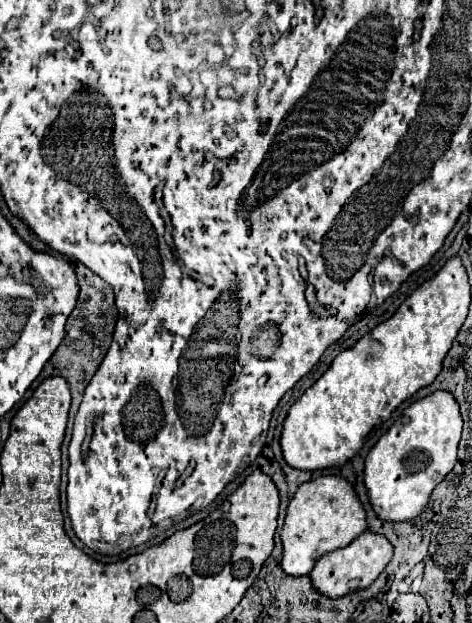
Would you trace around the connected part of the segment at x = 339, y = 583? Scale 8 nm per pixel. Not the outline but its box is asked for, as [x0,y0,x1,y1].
[309,532,393,598]

